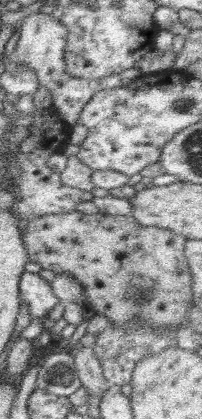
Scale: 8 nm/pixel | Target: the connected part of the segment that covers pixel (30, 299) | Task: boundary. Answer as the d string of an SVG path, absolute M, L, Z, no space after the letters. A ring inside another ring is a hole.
M23 271L20 283L20 296L27 309L31 320L45 319L47 315L52 315L62 304L51 289L50 283L43 279L38 273Z

